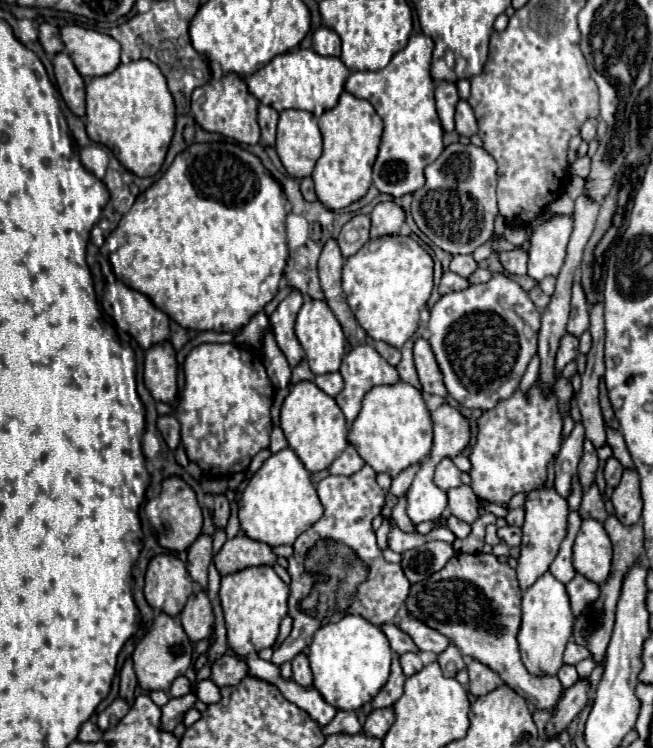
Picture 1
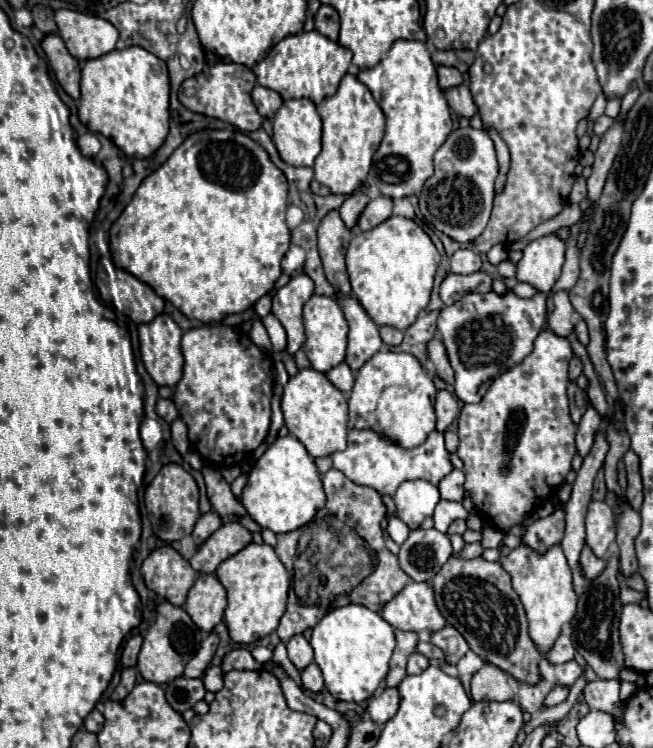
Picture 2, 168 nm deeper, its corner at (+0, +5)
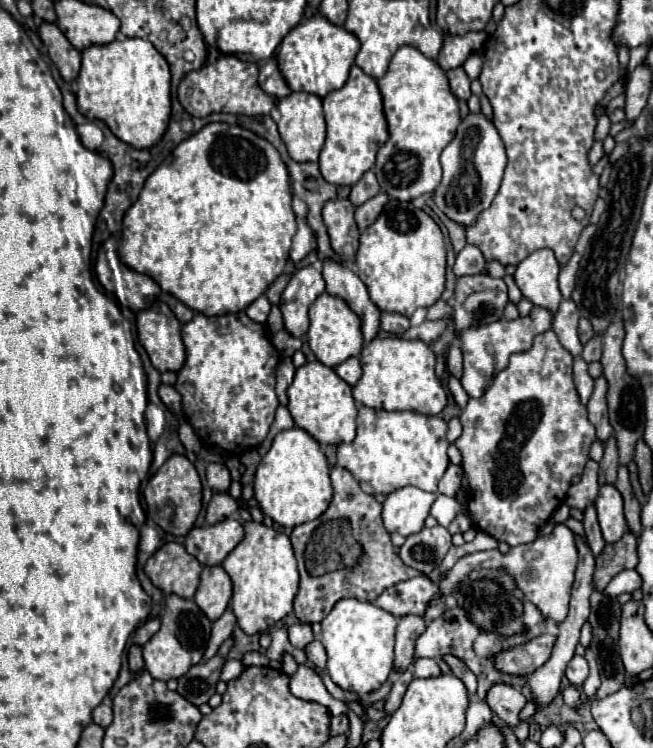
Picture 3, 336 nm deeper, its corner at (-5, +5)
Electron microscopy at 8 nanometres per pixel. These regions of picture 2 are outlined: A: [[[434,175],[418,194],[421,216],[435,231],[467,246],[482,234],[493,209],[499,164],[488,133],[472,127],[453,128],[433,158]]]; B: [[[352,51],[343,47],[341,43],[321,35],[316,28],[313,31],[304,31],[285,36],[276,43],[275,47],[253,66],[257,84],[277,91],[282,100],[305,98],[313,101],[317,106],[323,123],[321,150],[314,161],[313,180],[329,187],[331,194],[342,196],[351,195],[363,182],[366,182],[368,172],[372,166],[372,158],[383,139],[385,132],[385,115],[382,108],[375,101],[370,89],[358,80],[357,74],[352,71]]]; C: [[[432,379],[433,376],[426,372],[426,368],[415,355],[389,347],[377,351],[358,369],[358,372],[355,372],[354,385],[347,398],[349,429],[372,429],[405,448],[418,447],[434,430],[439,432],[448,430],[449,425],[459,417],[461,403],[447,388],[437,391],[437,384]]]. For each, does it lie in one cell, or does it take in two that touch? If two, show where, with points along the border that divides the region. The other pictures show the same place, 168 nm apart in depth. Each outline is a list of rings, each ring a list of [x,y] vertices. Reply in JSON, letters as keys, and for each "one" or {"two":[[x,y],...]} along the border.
{"A":"one","B":{"two":[[351,70],[340,79],[337,89],[316,105]]},"C":{"two":[[437,391],[433,402],[436,417],[435,429]]}}

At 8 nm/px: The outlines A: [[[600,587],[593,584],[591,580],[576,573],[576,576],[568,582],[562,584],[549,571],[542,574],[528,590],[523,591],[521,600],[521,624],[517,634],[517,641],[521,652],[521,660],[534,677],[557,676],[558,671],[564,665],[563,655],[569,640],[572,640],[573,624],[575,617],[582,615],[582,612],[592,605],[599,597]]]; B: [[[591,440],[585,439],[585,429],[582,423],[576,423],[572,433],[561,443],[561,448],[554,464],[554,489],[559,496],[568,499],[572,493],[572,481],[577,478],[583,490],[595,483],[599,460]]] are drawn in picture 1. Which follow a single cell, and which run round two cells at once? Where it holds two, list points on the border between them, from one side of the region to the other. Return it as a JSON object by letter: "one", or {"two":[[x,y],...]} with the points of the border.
{"A":{"two":[[565,585],[569,606],[574,617]]},"B":{"two":[[585,439],[582,443],[582,454],[577,465],[576,477]]}}

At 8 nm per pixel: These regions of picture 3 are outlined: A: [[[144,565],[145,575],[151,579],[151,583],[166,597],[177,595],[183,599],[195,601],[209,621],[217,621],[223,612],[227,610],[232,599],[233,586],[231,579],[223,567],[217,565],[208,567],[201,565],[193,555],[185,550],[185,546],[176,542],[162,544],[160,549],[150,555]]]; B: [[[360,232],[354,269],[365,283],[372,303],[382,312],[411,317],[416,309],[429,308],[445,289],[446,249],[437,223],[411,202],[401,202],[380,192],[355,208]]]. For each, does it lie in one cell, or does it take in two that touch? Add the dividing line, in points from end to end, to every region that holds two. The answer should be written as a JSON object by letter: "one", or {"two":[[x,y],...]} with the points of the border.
{"A":{"two":[[204,566],[199,575],[199,582],[192,596],[193,599]]},"B":{"two":[[390,198],[374,221],[360,232]]}}

